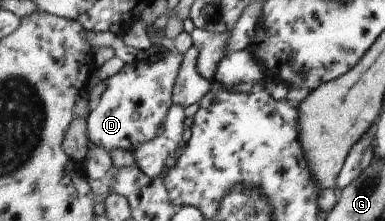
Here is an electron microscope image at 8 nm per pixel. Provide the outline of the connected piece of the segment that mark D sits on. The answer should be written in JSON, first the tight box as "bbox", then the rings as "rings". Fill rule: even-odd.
{"bbox":[88,52,184,154],"rings":[[[166,52],[161,59],[155,62],[137,61],[129,65],[124,65],[115,75],[107,77],[105,81],[105,92],[100,98],[100,102],[88,116],[88,133],[90,145],[101,147],[105,151],[122,148],[133,154],[143,143],[153,141],[159,134],[159,128],[164,126],[169,109],[173,107],[173,85],[179,77],[179,69],[184,61],[184,55],[179,53]]]}

